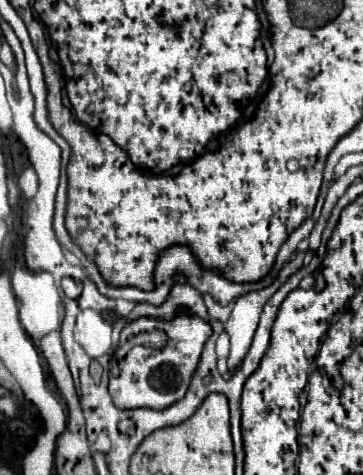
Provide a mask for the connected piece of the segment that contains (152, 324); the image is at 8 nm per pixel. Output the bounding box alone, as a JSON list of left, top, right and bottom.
[110,313,212,409]

